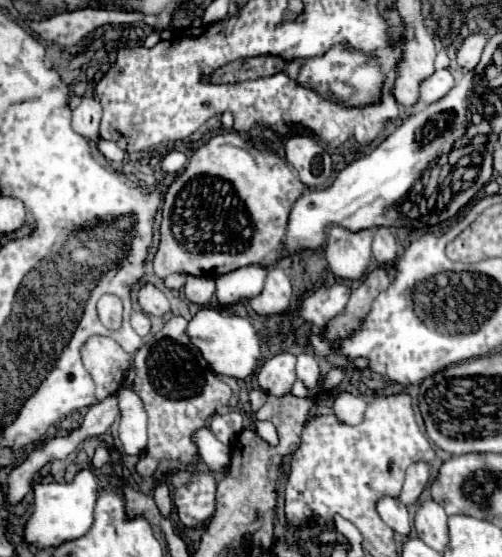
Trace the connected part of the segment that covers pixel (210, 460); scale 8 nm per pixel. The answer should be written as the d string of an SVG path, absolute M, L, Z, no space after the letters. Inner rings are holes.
M207 427L197 431L197 435L193 439L195 439L195 443L199 447L199 455L205 461L205 465L209 467L209 471L213 471L213 473L227 473L229 471L231 449L227 445L223 445Z

